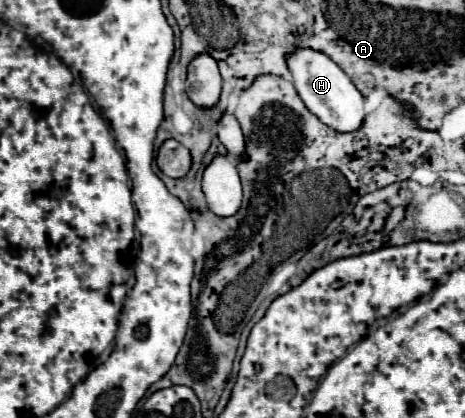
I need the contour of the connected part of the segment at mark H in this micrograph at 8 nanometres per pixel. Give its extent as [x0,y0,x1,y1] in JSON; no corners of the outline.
[287,51,365,133]

